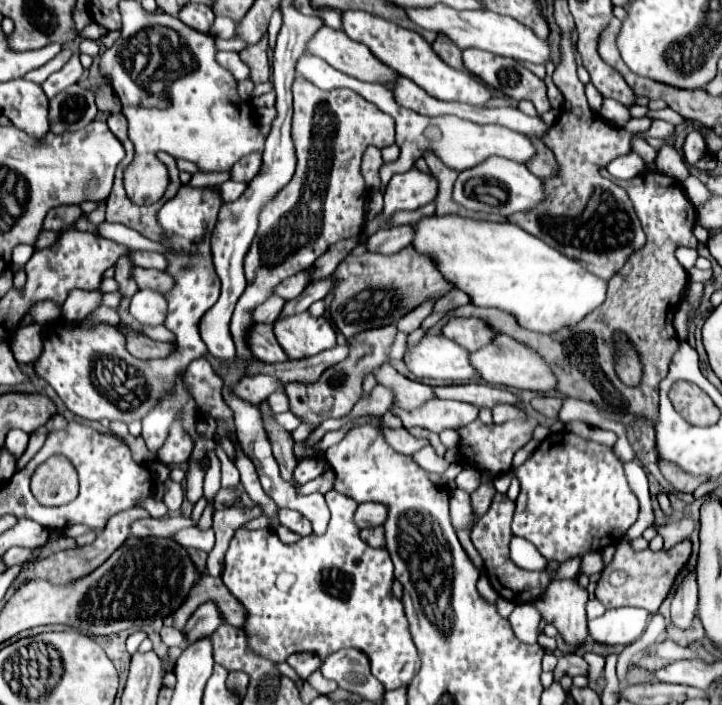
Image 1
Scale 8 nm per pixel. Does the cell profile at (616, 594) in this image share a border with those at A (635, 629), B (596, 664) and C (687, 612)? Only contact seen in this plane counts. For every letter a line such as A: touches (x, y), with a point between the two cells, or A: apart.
A: touches (630, 607)
B: apart
C: touches (678, 578)

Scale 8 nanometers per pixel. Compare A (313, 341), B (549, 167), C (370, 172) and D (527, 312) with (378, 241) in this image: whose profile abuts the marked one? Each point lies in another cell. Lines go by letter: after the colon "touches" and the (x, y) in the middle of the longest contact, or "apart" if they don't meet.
A: apart
B: apart
C: apart
D: touches (414, 233)

